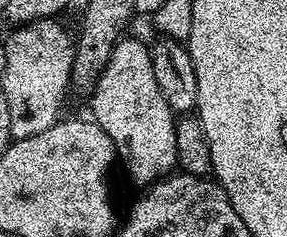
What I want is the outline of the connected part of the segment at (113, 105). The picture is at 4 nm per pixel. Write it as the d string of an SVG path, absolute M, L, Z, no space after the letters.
M122 36L118 41L111 51L111 59L107 59L107 67L101 69L93 86L91 117L110 136L118 158L123 163L125 160L130 179L140 187L148 187L178 168L175 151L177 121L167 99L163 99L163 91L159 91L159 83L155 83L150 46L129 36Z

